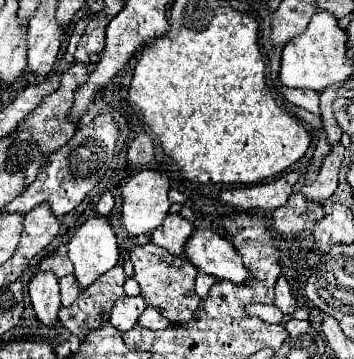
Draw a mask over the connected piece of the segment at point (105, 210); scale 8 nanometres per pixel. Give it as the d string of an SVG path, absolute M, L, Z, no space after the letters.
M104 192L102 198L100 198L98 204L96 204L96 212L98 212L100 216L108 216L108 214L112 212L112 208L114 208L114 198L112 198L110 192Z

